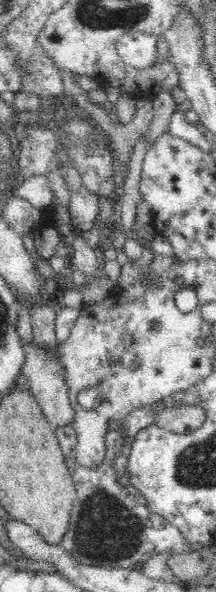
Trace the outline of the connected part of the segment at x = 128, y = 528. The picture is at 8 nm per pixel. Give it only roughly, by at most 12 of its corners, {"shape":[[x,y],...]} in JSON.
{"shape":[[73,423],[54,431],[77,492],[60,542],[86,566],[141,570],[190,542],[116,479],[108,430],[97,470]]}

